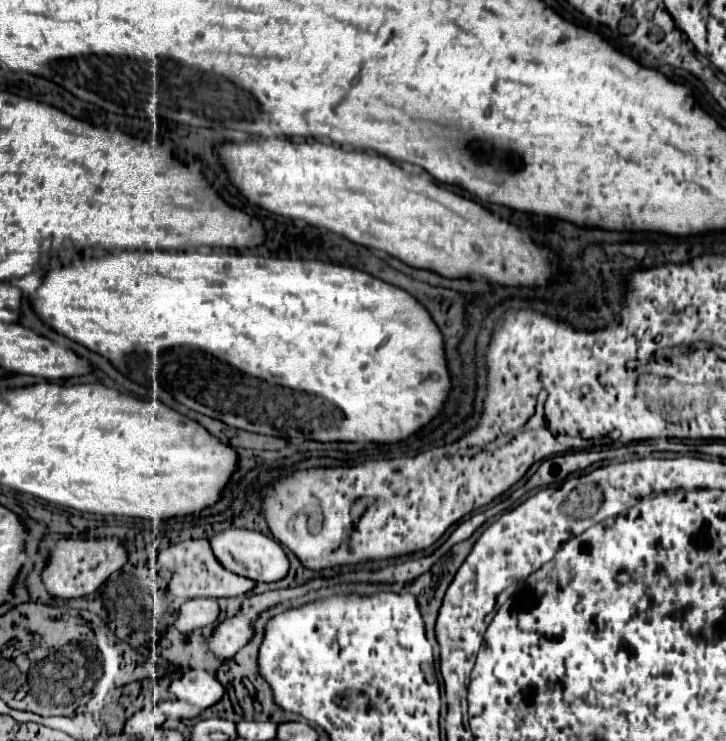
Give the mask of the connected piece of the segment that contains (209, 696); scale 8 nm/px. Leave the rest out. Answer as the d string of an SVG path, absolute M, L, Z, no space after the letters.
M189 670L179 680L171 682L169 688L179 700L187 700L195 706L209 708L223 698L223 686L217 682L215 674L205 670Z

